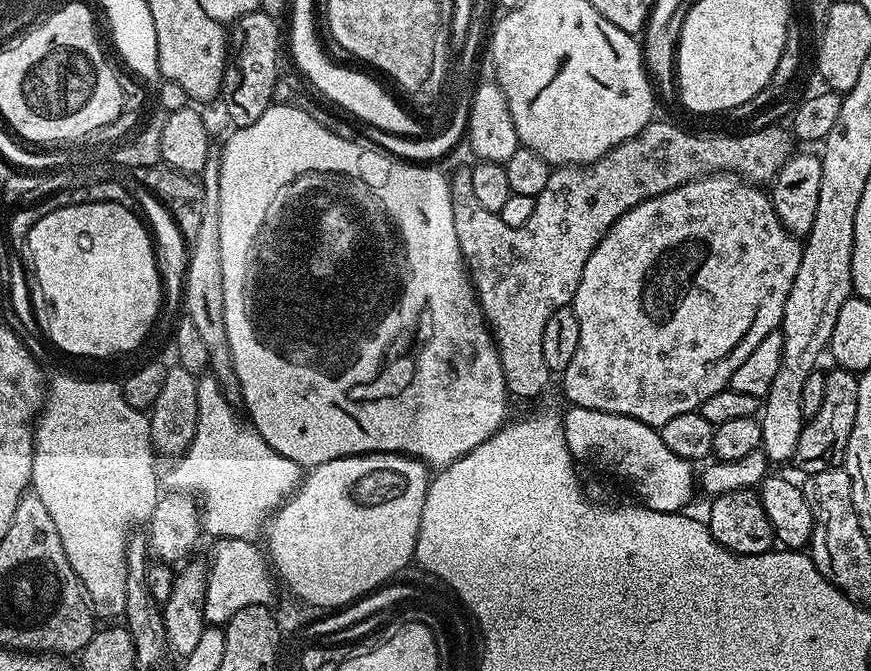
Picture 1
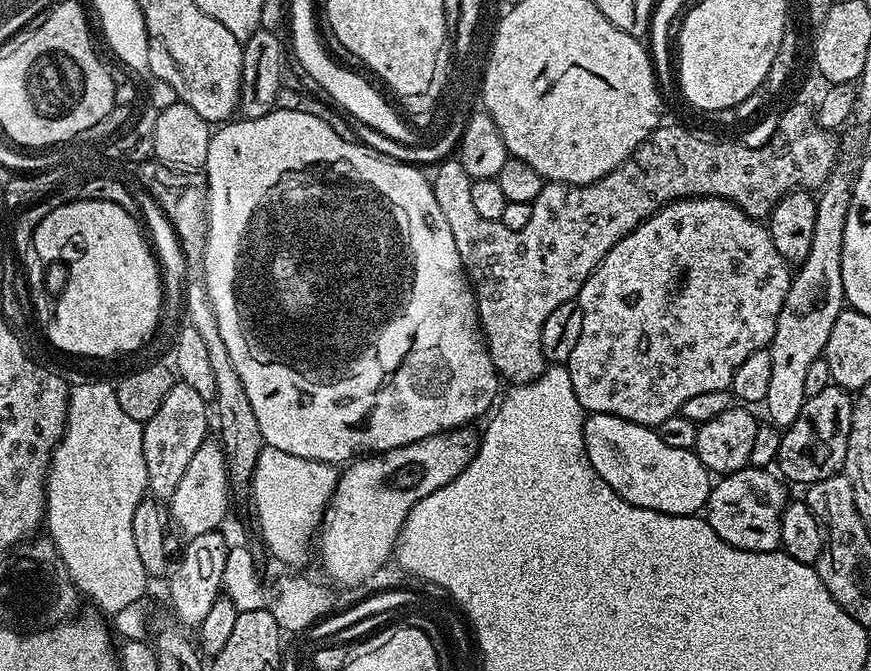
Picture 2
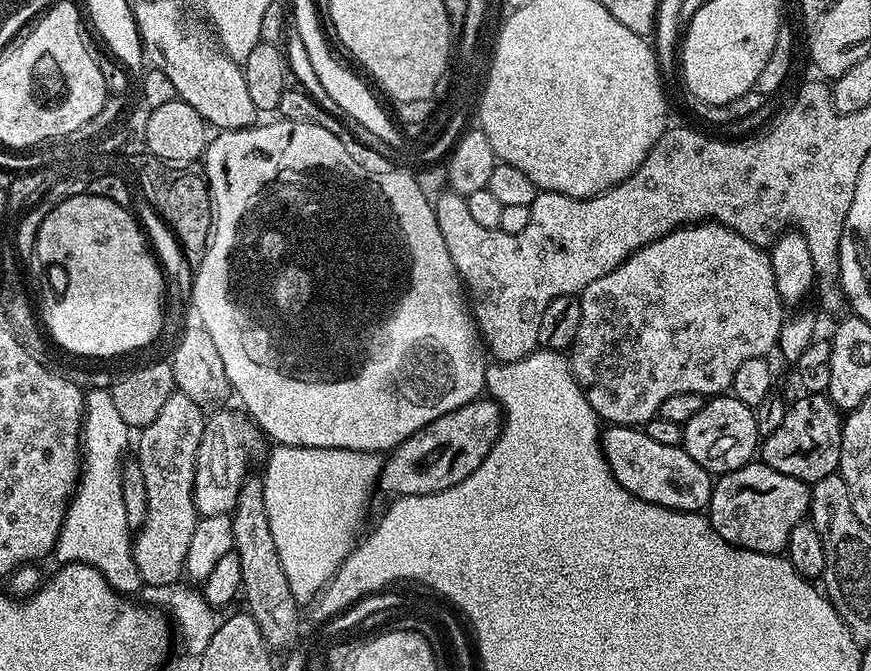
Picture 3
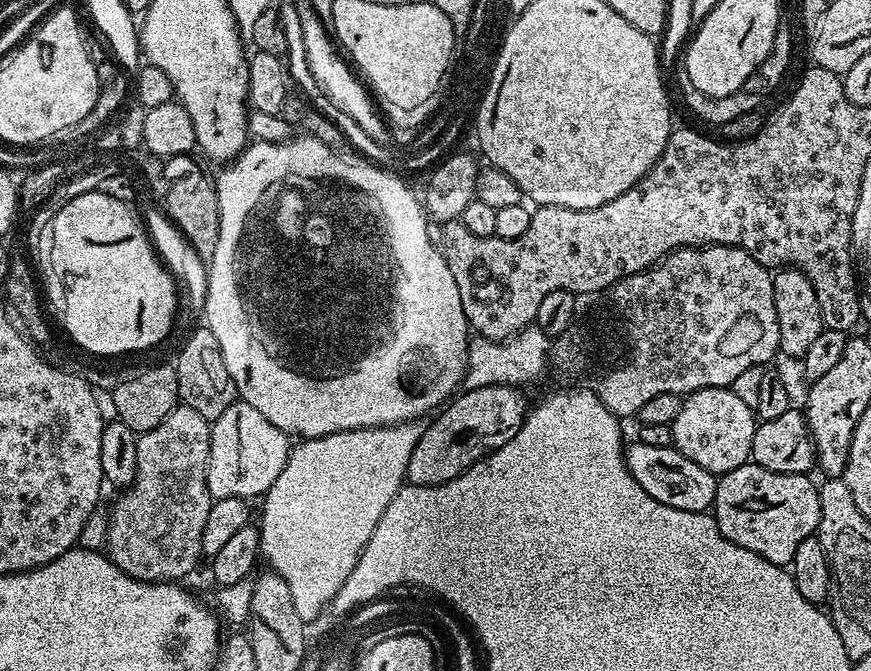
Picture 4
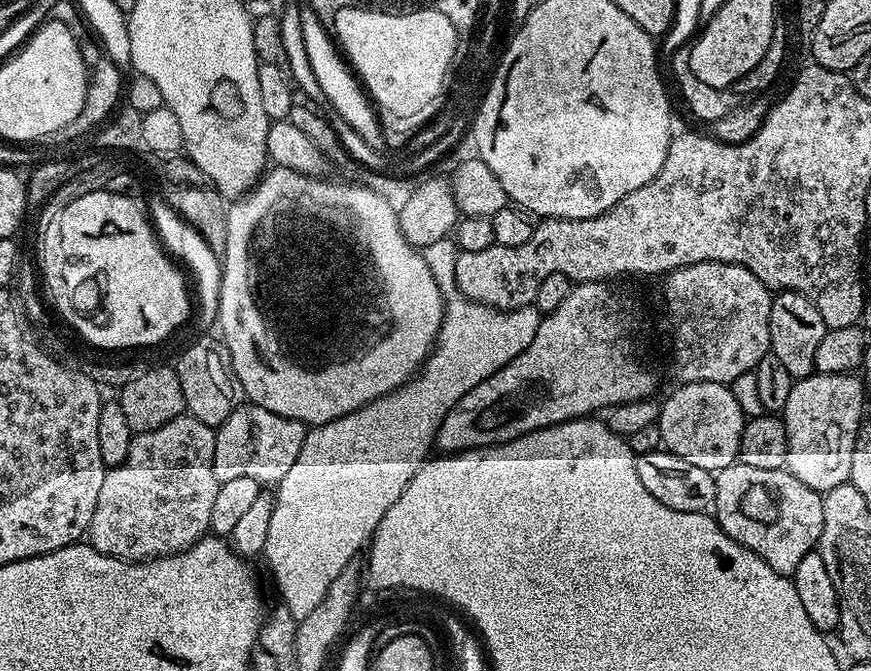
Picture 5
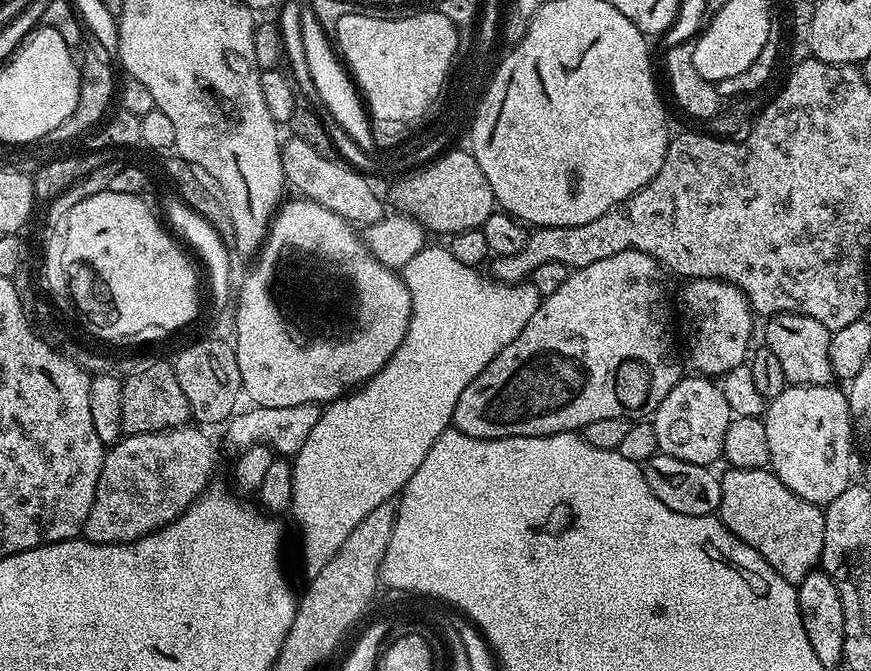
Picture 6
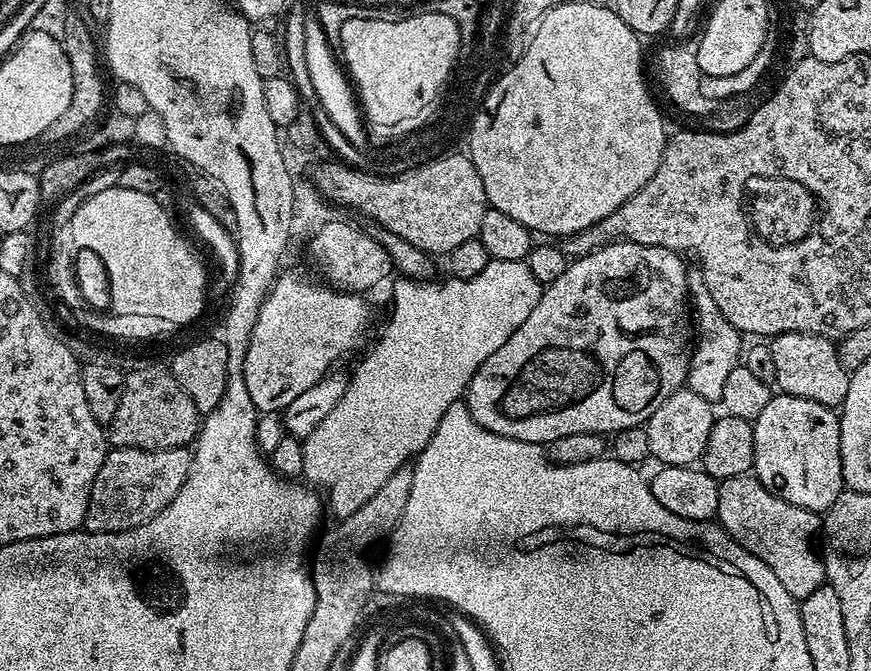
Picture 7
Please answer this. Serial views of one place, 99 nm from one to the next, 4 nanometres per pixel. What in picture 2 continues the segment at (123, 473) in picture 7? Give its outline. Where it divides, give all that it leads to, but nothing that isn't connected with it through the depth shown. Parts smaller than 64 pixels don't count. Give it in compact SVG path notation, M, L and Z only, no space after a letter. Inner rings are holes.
M176 382L173 383L170 394L166 394L166 398L162 402L162 406L158 406L154 418L143 421L144 433L142 434L142 453L146 460L146 474L148 475L148 489L157 501L167 502L175 492L178 482L182 479L182 474L186 471L186 466L190 466L190 460L198 451L204 440L209 439L208 432L208 414L210 418L209 405L202 398L202 394L198 394L198 390L194 390L191 386Z

